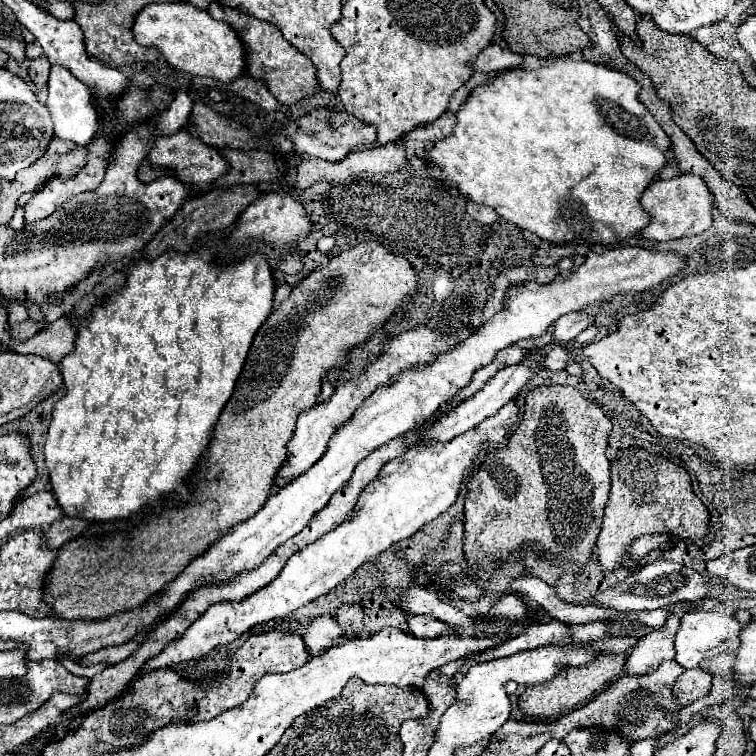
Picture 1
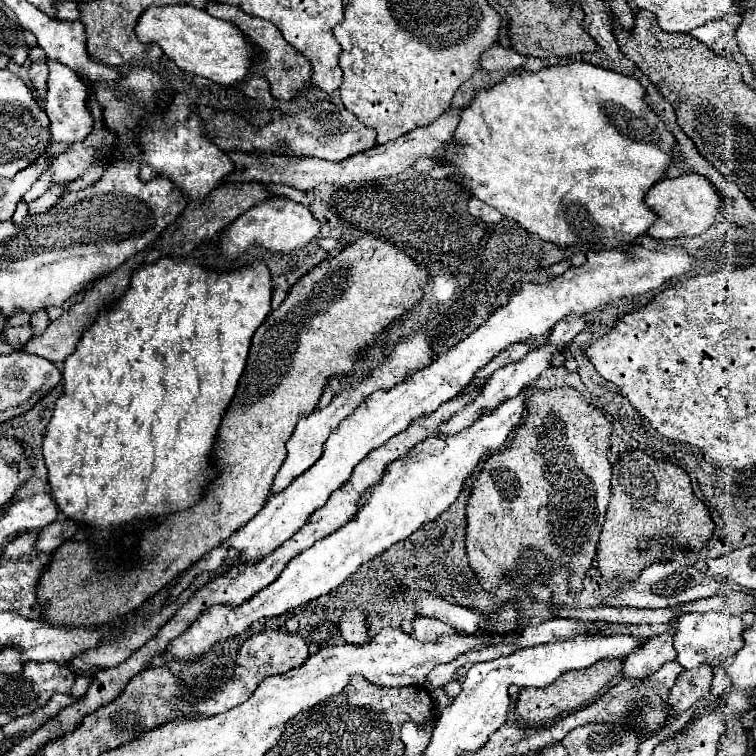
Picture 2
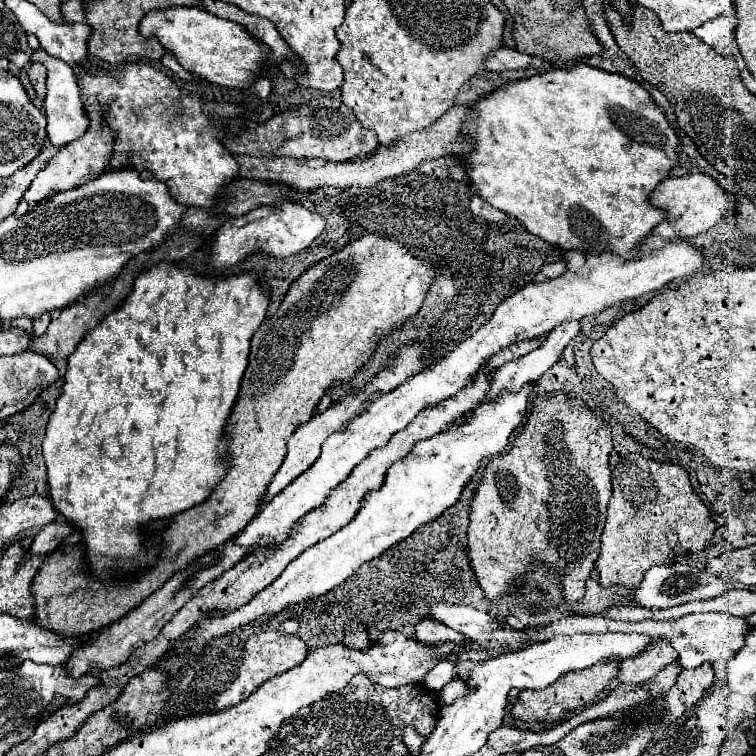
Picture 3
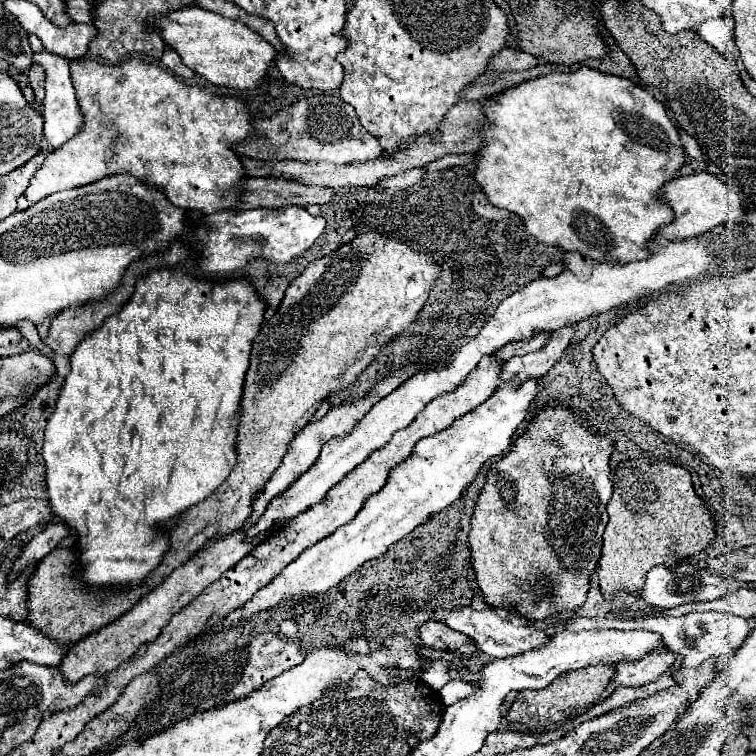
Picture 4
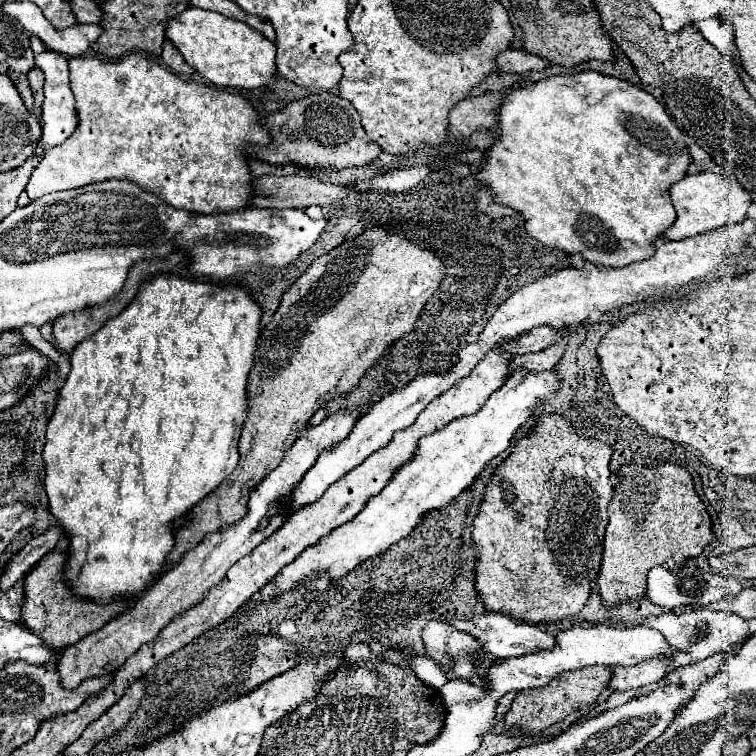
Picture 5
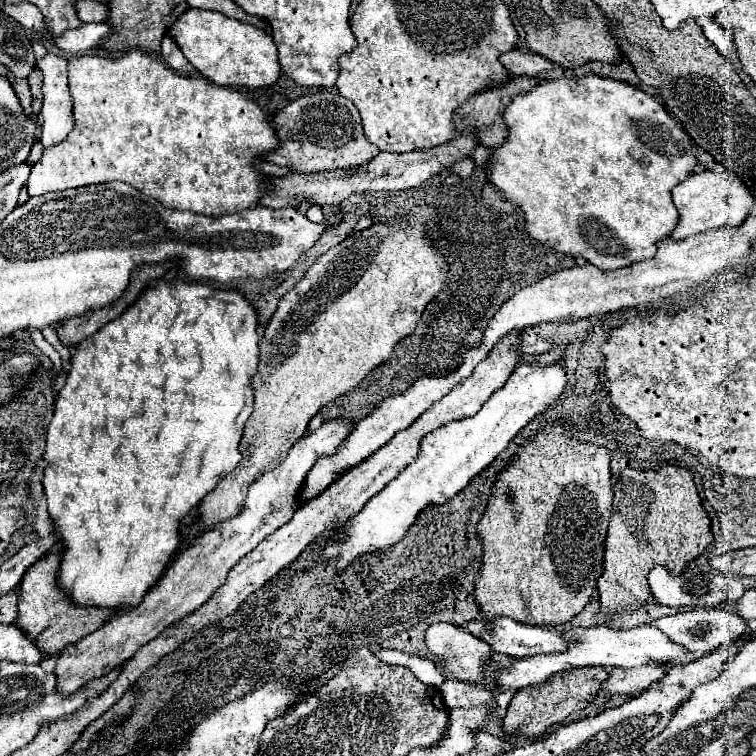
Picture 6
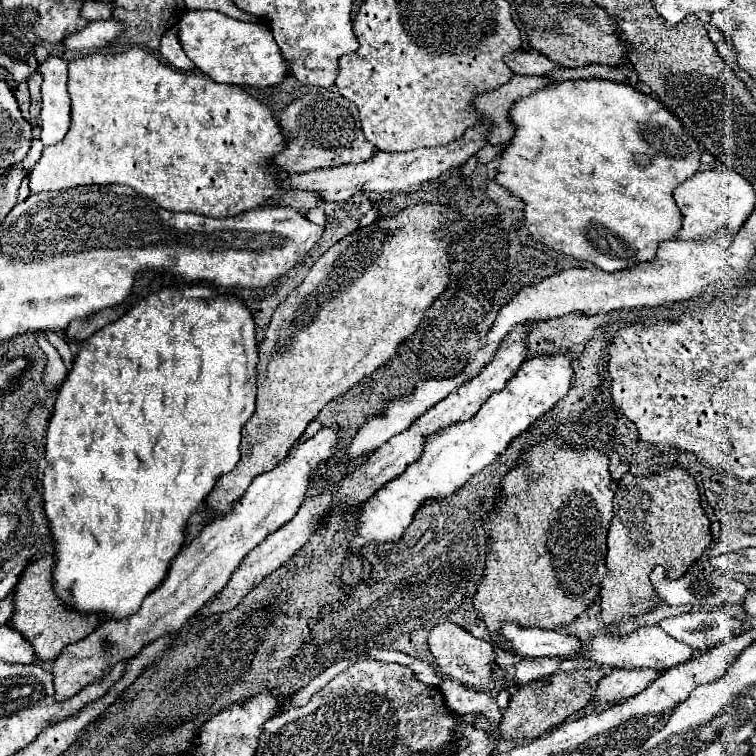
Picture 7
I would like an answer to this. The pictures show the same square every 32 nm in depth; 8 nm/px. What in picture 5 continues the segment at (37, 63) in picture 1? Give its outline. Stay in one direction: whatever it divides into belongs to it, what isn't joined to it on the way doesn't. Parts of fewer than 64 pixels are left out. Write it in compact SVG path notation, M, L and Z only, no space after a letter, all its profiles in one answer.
M34 66L30 72L28 72L28 82L30 82L30 88L32 88L32 92L34 92L34 112L38 112L40 110L40 106L42 106L42 98L44 98L44 94L42 94L42 84L44 84L44 74L42 74L42 70L38 68L38 66Z

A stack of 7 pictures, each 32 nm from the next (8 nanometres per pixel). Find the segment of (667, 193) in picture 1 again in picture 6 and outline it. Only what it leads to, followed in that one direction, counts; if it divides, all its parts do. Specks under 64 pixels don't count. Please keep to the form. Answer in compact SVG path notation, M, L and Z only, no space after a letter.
M712 170L692 174L686 180L682 180L680 184L676 184L672 188L672 200L674 200L674 206L678 208L678 214L680 214L678 224L676 224L674 232L670 234L670 238L674 238L674 240L684 240L688 236L696 236L706 230L716 230L724 224L738 226L746 220L748 210L754 204L750 190L742 184L740 178L732 176L730 172L716 174Z

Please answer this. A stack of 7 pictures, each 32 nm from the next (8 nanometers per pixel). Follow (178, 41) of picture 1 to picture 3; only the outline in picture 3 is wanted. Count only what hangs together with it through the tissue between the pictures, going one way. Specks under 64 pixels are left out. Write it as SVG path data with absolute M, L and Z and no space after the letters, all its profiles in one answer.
M196 6L152 10L140 20L138 32L146 40L156 38L182 68L228 88L248 88L270 56L270 50L264 48L264 44L258 44L258 40L240 24L222 20Z

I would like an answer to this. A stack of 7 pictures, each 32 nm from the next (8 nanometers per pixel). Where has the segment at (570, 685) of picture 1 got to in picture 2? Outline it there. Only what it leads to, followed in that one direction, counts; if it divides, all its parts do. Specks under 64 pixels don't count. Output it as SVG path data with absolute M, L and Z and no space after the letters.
M600 660L600 664L592 664L584 670L564 672L564 676L560 676L560 680L554 680L548 688L524 688L518 696L516 712L522 720L536 726L546 724L546 720L560 720L570 712L574 712L576 708L582 708L592 700L596 700L602 688L606 688L610 680L614 680L622 672L622 662L624 660Z

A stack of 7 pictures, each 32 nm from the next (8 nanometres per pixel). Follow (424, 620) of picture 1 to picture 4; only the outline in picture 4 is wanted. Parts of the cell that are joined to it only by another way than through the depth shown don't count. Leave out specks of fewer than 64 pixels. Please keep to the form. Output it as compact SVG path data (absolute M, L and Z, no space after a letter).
M428 620L418 628L418 636L422 640L422 644L426 648L434 648L434 650L448 650L458 654L460 648L468 648L468 636L452 630L450 626L446 626L444 622L438 620Z

